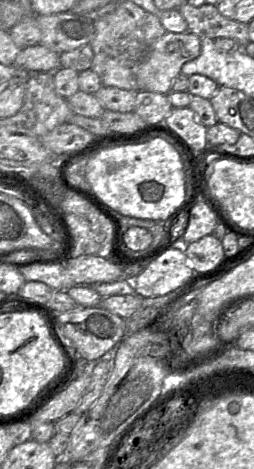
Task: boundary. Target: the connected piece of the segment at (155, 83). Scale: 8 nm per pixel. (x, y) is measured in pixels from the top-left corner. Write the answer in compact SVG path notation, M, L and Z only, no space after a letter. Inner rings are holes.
M190 31L185 33L167 32L149 48L145 58L136 67L138 90L167 95L182 66L197 58L201 53L201 38Z

